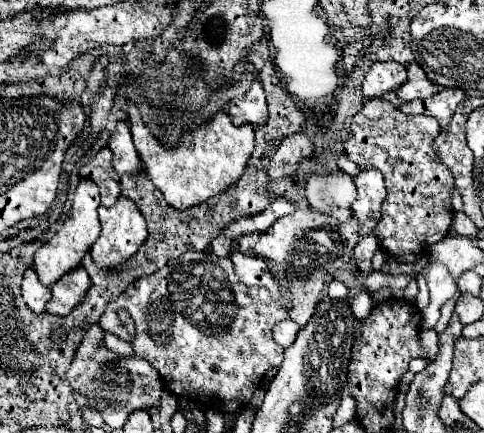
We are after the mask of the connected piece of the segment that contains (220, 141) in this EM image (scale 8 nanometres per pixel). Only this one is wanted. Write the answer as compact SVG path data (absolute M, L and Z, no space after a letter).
M128 104L128 120L132 128L134 146L144 162L146 172L150 174L154 186L164 194L166 202L178 210L206 202L208 198L226 190L228 184L234 184L242 176L248 158L254 150L252 126L234 126L230 116L222 110L206 122L198 122L194 130L184 130L180 140L174 142L174 146L166 146L152 134L148 124L142 120L140 108L136 104Z

